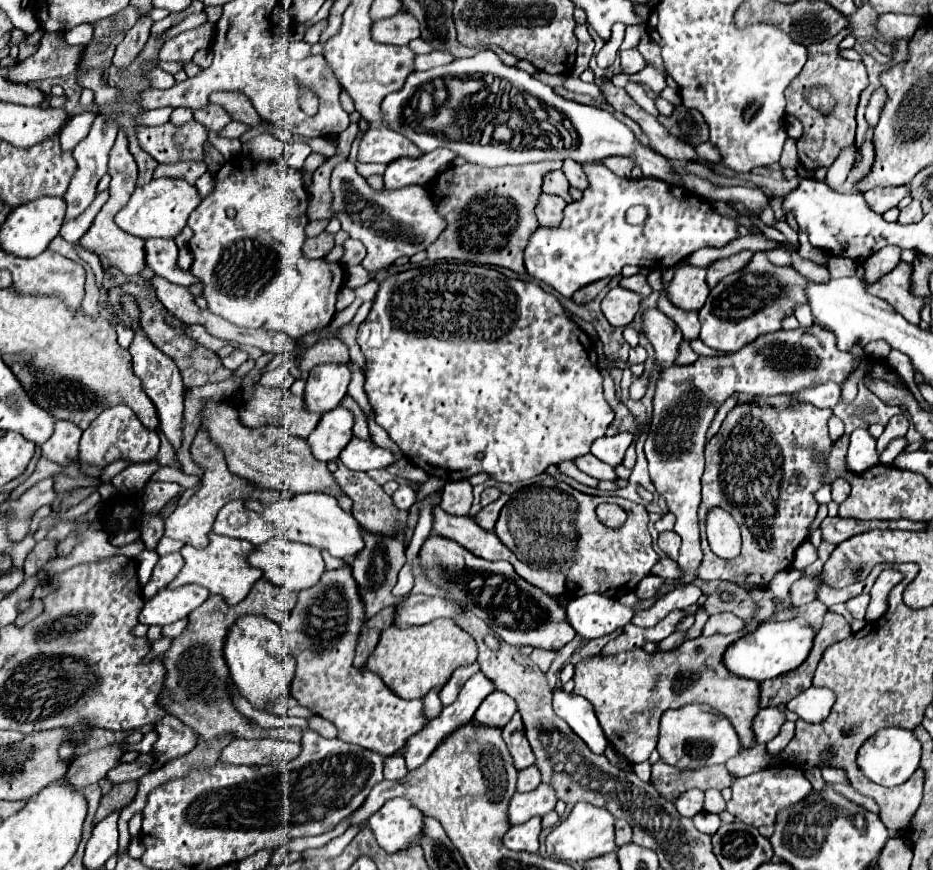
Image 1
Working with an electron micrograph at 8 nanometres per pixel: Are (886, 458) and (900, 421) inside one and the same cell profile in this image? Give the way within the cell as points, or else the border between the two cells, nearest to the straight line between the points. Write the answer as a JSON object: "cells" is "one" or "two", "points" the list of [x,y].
{"cells":"two","points":[[880,455],[884,452],[884,449],[887,448],[887,446],[893,440],[905,437]]}

